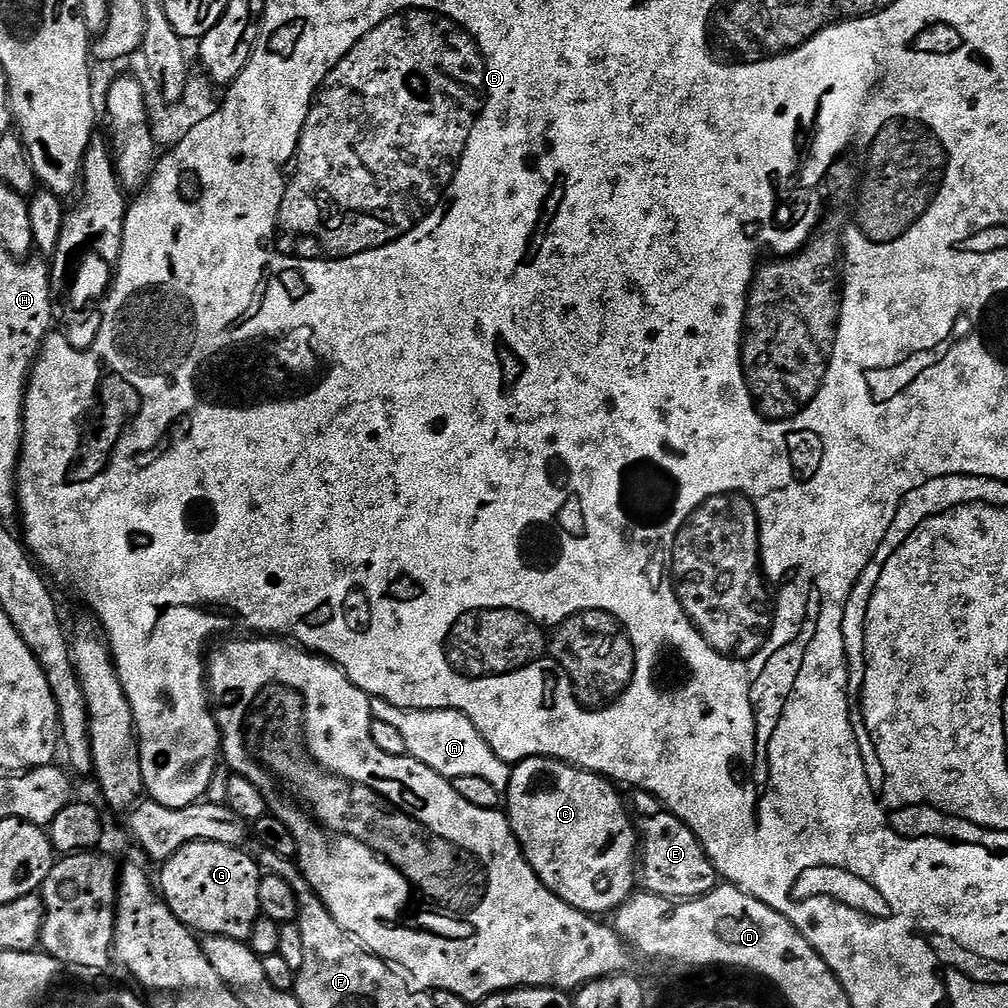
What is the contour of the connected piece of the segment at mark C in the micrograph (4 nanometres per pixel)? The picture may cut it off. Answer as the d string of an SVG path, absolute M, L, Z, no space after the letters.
M531 756L512 768L506 793L508 821L534 874L562 902L589 914L615 913L633 896L638 884L638 864L632 861L638 856L638 832L636 836L633 813L616 788L613 781L598 772L588 772L550 756Z

